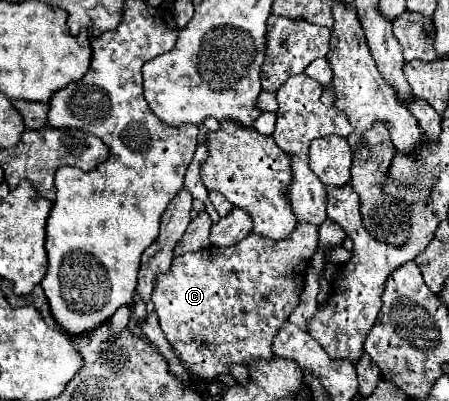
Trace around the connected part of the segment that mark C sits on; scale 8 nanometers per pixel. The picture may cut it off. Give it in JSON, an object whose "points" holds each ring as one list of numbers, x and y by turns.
{"points":[[297,224,293,234,285,240,269,240,259,234,249,234,239,244,229,248,205,248,199,252,187,252,175,256,167,274,159,274,151,302,159,316,161,330,171,342,175,354,185,368,203,382,215,382,221,374,229,374,231,366,275,358,271,354,271,342,289,314,299,306,303,290,305,268,317,248,317,226]]}

